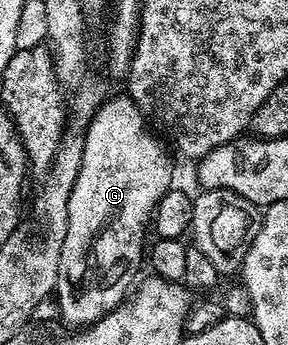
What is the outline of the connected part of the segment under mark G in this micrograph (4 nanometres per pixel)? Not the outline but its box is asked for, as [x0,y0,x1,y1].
[57,96,173,328]

